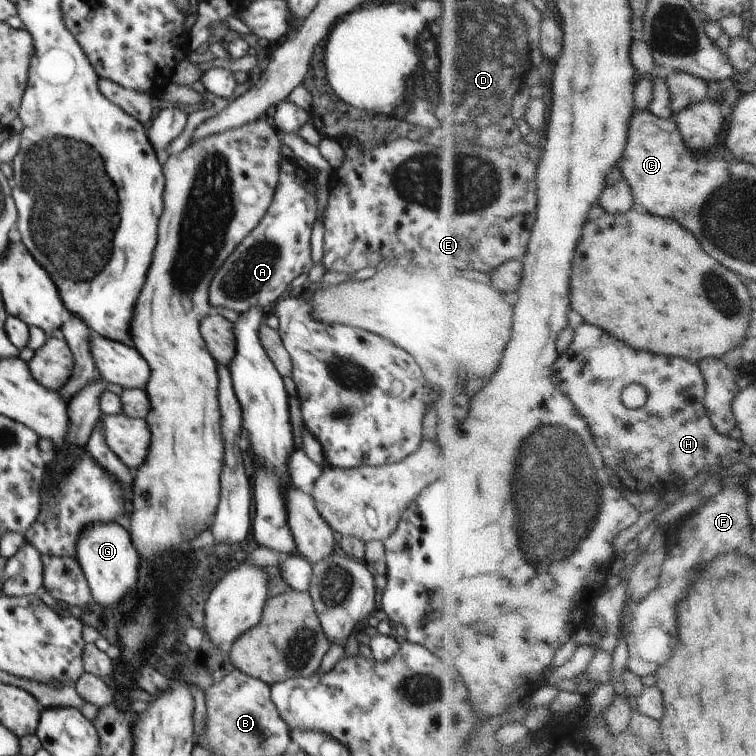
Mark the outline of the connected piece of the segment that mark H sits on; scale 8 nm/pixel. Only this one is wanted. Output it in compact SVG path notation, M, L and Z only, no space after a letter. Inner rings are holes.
M583 322L577 327L572 349L561 354L554 372L556 386L576 403L594 434L596 446L602 452L604 462L612 473L621 478L622 485L627 490L639 493L651 490L659 494L674 492L702 472L709 473L720 467L732 468L740 462L746 463L750 456L754 456L752 446L746 444L738 434L726 436L718 432L706 408L708 382L704 378L704 372L697 363L686 358L668 358L636 350L610 334L610 331ZM630 384L642 384L648 390L648 400L643 407L632 409L624 404L622 396L626 388L630 388Z

